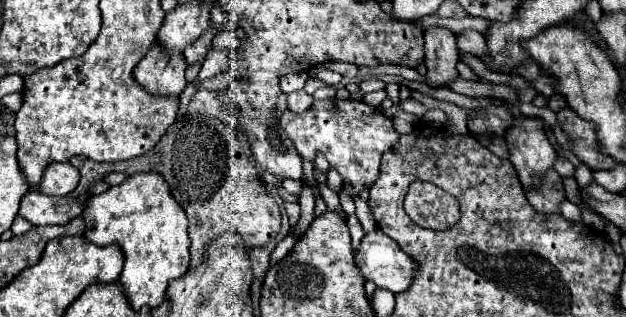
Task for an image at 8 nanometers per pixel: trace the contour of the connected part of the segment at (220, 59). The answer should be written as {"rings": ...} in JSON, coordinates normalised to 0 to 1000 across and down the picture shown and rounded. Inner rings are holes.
{"rings":[[[334,158],[327,189],[323,199],[323,215],[315,240],[316,256],[345,240],[363,215],[364,180],[358,161]]]}

